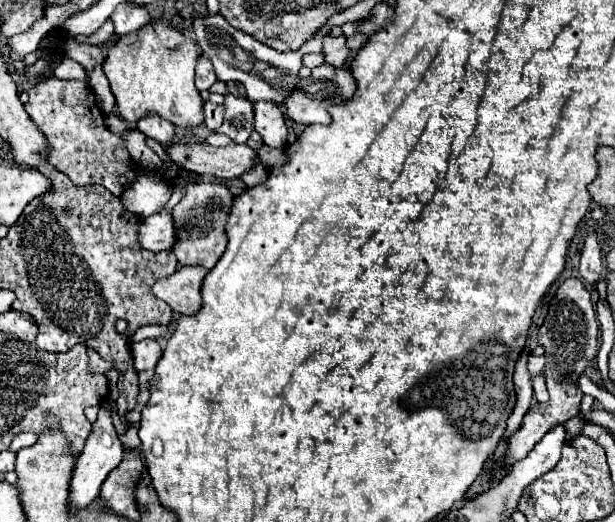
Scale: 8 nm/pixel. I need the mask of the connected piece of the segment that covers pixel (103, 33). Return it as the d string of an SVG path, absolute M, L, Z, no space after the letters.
M107 19L107 21L103 23L103 27L101 27L95 35L91 35L91 37L75 37L75 39L81 41L81 43L89 43L89 45L103 45L103 43L107 43L107 41L111 39L113 33L115 33L115 31L113 31L113 21Z

